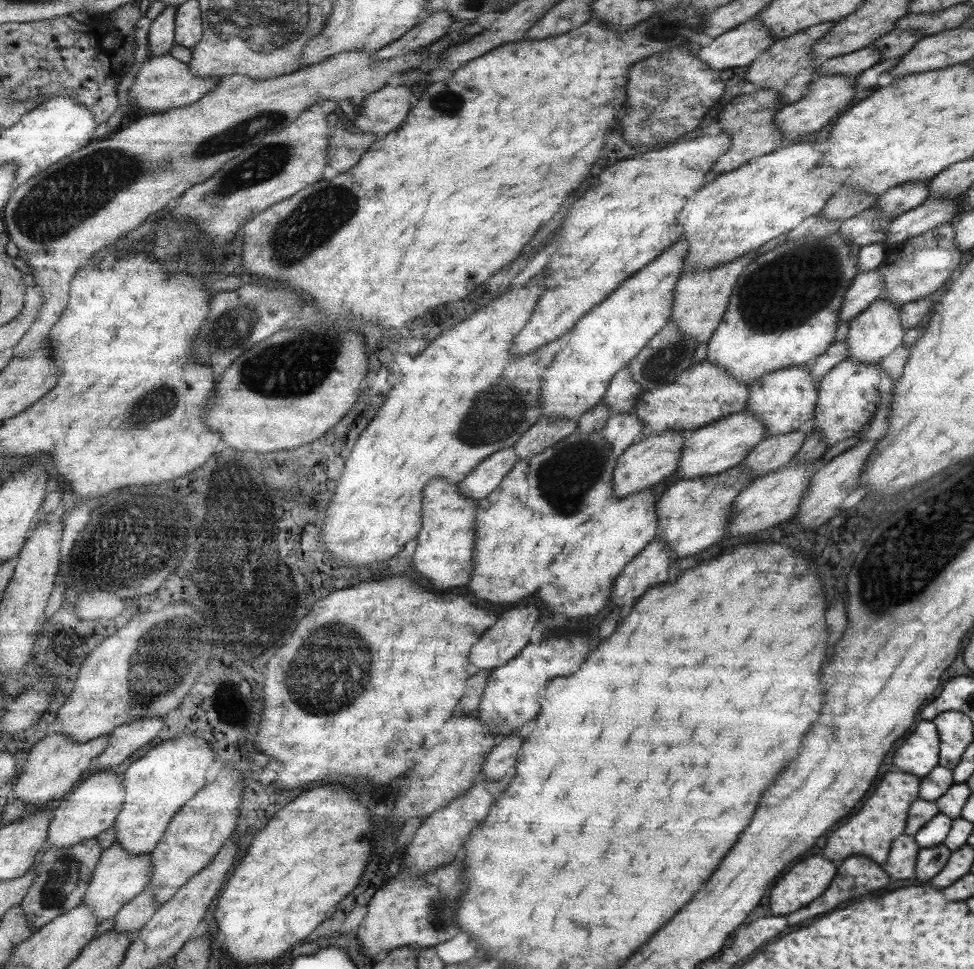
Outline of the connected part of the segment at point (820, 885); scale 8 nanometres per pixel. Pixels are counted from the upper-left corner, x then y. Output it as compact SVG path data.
M808 858L794 866L770 892L772 914L782 916L808 906L812 900L822 896L832 878L836 866L824 858Z

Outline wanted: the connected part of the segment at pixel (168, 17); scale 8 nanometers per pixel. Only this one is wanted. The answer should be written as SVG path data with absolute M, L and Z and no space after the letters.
M176 5L167 7L152 20L148 36L148 53L150 57L168 55L175 44Z

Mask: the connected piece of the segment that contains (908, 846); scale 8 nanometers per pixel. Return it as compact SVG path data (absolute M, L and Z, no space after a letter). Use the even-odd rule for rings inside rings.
M904 835L896 838L896 844L892 844L892 860L884 864L884 868L888 868L888 876L896 880L912 878L919 850L914 837Z

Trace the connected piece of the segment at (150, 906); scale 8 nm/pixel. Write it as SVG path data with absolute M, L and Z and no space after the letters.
M146 888L120 911L120 914L115 918L117 922L114 929L118 930L120 934L126 934L126 932L137 933L156 912L158 908L156 901L158 900L156 900L154 892L150 888Z

